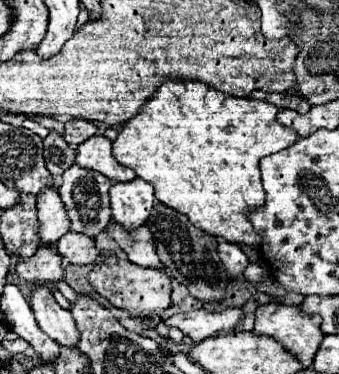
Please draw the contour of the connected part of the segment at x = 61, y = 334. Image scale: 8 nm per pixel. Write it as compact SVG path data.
M33 286L31 292L31 310L39 328L53 338L57 344L75 346L79 332L75 330L75 320L71 318L69 310L63 310L57 300L53 298L47 286Z

